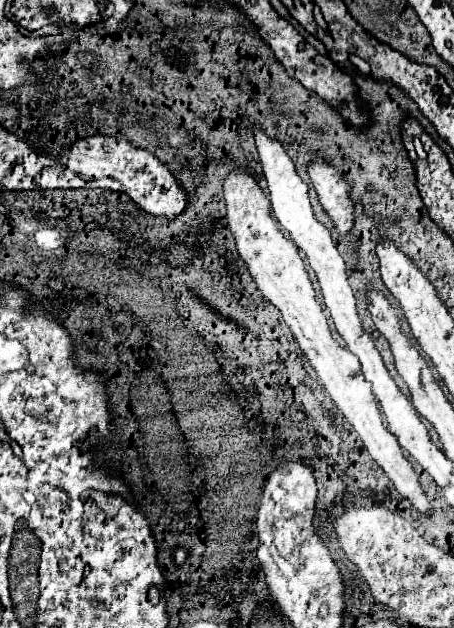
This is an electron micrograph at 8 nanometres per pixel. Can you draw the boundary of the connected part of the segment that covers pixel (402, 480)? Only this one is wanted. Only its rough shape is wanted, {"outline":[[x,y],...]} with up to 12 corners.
{"outline":[[245,170],[227,224],[263,296],[371,458],[419,512],[419,476],[339,346],[297,246]]}

